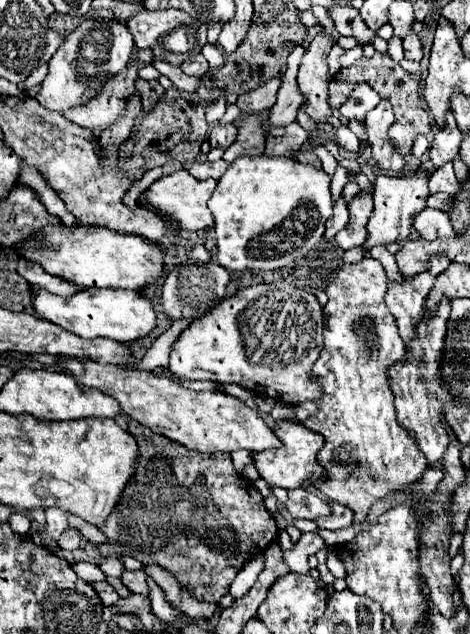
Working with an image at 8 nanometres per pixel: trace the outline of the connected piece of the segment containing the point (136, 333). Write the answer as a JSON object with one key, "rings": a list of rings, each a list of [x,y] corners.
{"rings":[[[30,285],[32,293],[32,309],[40,319],[52,321],[60,325],[62,329],[80,335],[84,339],[94,337],[106,337],[114,341],[134,341],[140,337],[146,337],[154,325],[156,315],[152,309],[152,303],[138,295],[138,291],[122,291],[122,289],[82,289],[74,293],[72,297],[64,299],[58,295],[48,293],[42,287]]]}

